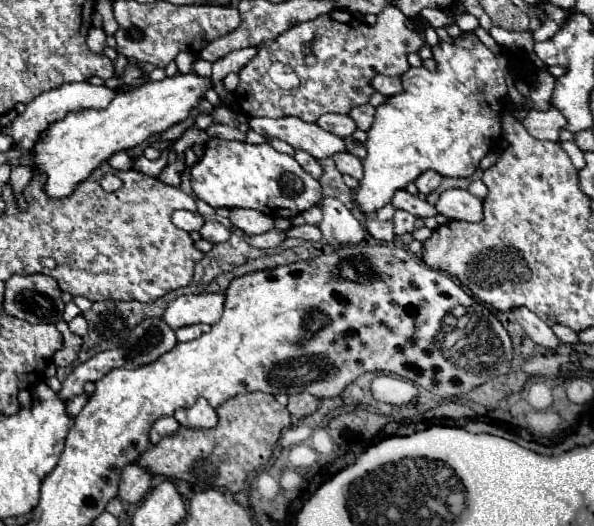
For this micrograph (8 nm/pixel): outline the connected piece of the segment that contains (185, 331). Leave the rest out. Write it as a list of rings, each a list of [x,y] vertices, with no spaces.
[[[192,324],[192,326],[180,328],[180,330],[176,332],[176,338],[178,338],[178,342],[190,342],[190,340],[202,336],[202,334],[208,332],[208,330],[210,330],[208,324]]]

